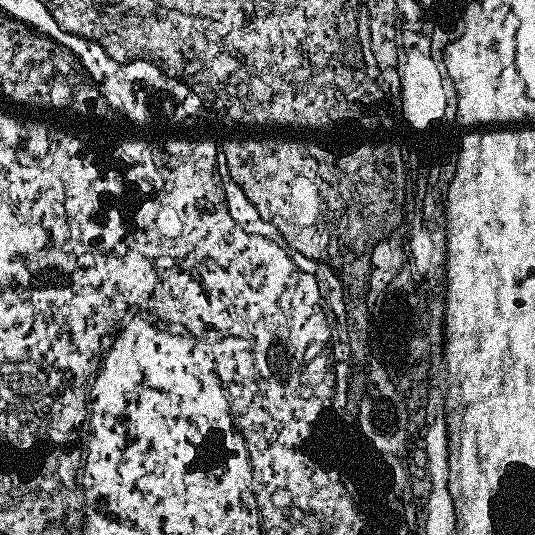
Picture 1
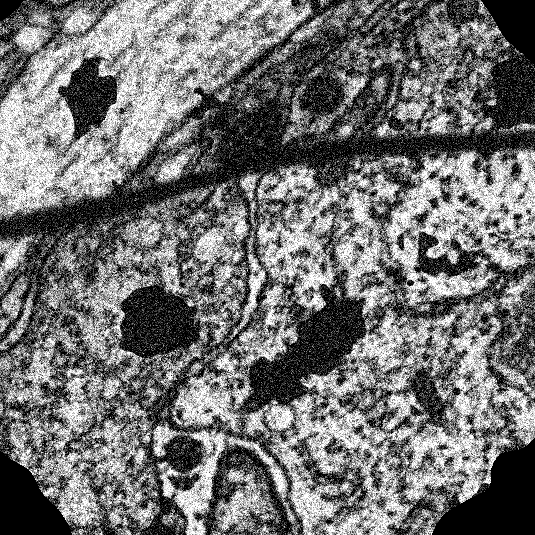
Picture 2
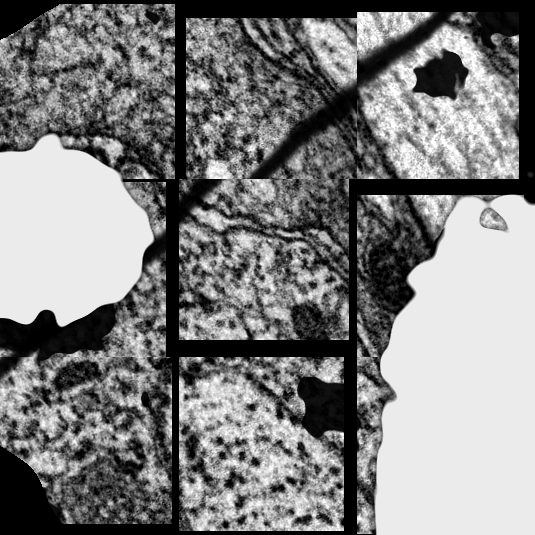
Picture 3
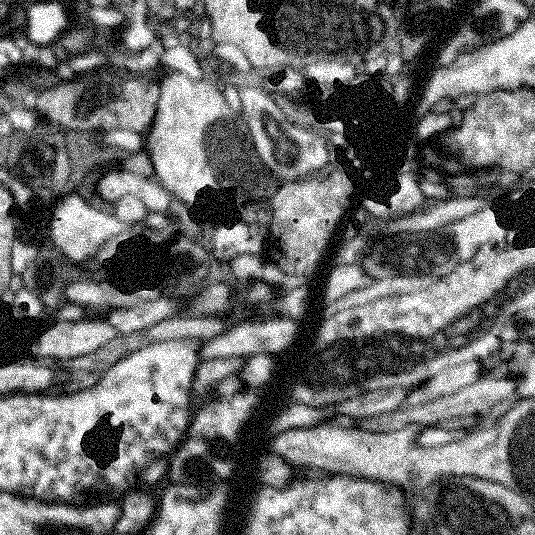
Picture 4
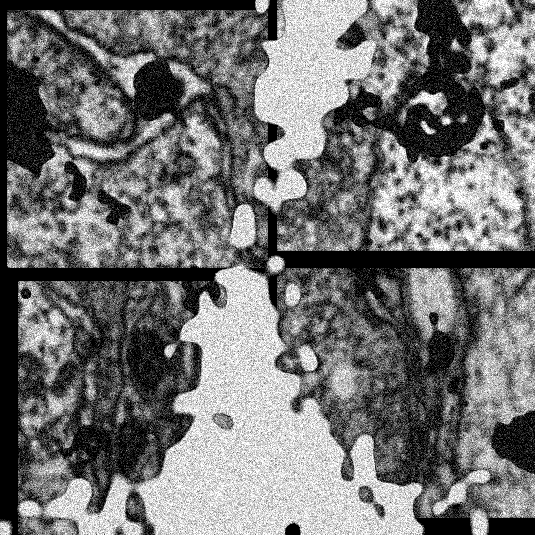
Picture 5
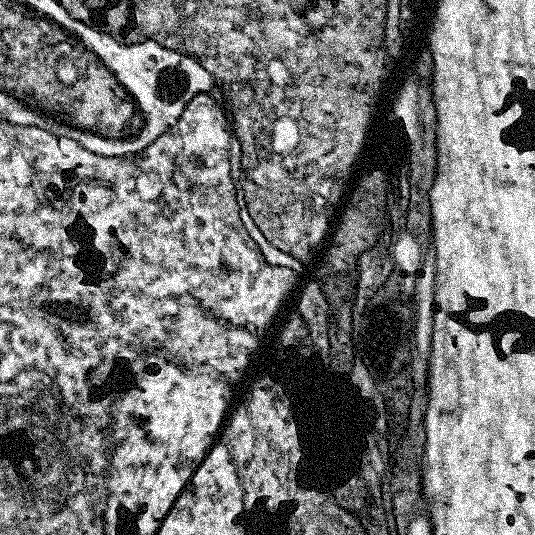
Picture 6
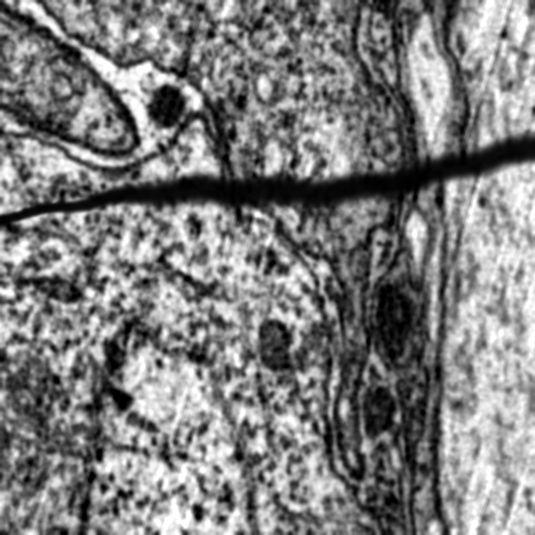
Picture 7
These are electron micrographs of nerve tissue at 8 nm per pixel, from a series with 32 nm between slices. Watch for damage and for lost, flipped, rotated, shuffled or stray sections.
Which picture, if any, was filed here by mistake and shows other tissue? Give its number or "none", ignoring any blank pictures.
4

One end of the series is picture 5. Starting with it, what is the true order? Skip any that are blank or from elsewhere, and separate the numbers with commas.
5, 7, 6, 2, 3, 1

